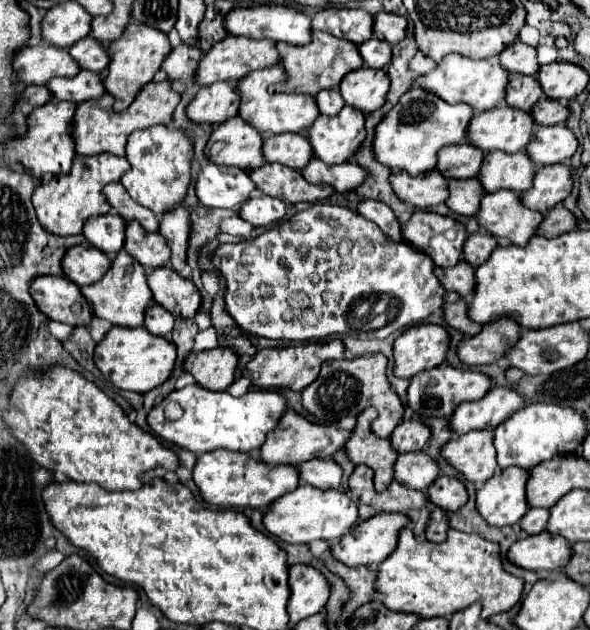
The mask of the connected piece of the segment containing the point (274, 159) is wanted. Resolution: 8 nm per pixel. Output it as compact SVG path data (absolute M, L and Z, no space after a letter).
M270 135L264 139L262 145L264 157L268 163L280 163L290 169L302 169L306 167L306 161L310 161L310 145L306 143L304 135Z

